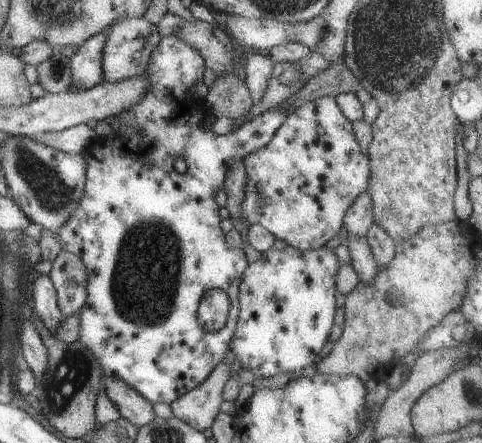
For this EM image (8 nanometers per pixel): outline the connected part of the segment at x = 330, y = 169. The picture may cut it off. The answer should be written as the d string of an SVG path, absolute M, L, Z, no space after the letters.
M321 96L317 99L302 103L295 109L291 109L283 120L283 123L275 130L272 138L267 145L259 148L257 151L247 154L242 159L246 179L244 181L244 196L242 201L242 207L240 214L244 219L244 222L248 225L259 224L263 226L265 230L273 234L275 238L285 241L289 246L297 248L298 250L314 250L318 247L327 245L327 242L338 233L338 230L342 227L342 217L346 212L347 207L351 205L351 202L368 187L368 157L366 153L361 151L359 144L356 143L351 122L341 113L334 96Z

